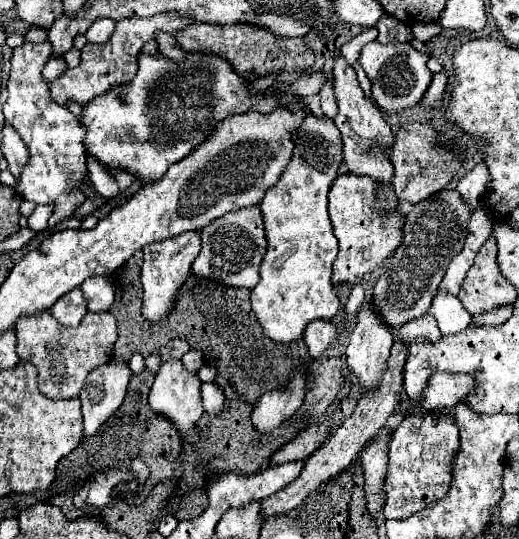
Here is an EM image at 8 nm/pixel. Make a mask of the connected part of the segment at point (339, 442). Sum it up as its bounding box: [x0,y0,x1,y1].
[261,341,409,518]

